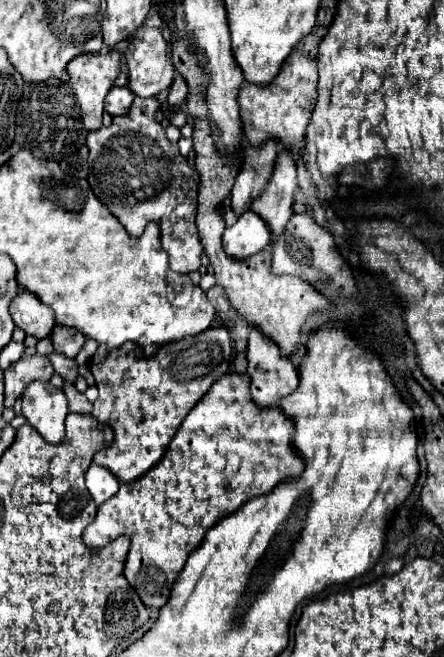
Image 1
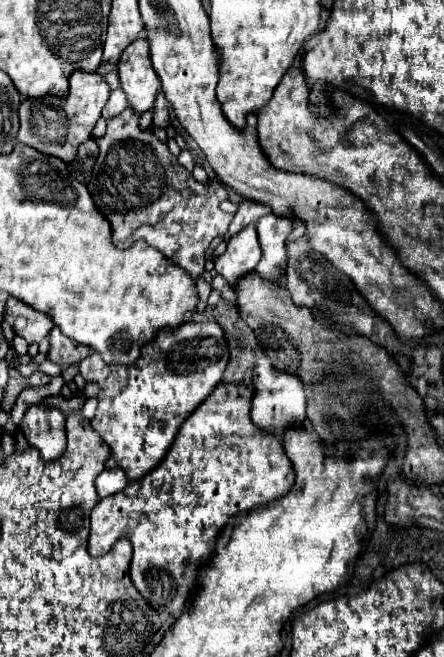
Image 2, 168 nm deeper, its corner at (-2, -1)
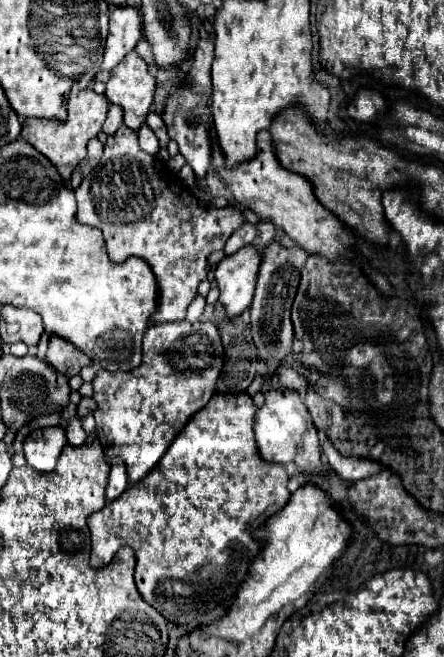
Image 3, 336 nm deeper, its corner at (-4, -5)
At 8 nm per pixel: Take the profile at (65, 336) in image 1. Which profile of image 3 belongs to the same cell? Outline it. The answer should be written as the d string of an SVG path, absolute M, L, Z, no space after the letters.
M50 336L46 362L68 378L76 376L82 366L92 364L88 356L84 356L74 344L68 344L68 340L62 340L60 336Z

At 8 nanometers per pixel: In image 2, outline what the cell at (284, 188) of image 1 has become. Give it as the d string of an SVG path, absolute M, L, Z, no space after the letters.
M268 214L262 220L258 220L256 230L262 244L262 258L254 272L262 280L272 280L274 284L284 286L288 264L286 236L292 232L292 228L294 228L292 220L278 220L278 216L274 214Z

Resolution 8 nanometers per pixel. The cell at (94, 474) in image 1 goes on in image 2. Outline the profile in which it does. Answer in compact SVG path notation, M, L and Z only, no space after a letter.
M112 468L112 470L104 470L98 478L96 478L96 490L100 498L112 496L116 492L120 492L122 488L126 488L128 478L122 472L122 468Z

